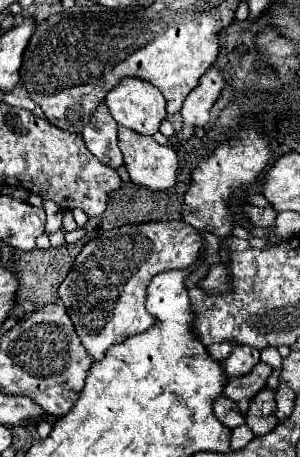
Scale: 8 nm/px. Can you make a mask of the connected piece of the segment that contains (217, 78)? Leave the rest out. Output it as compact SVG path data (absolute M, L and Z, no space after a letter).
M212 67L200 79L198 87L186 97L180 115L184 117L184 129L178 133L178 139L188 139L194 135L194 127L202 127L210 119L210 109L220 97L226 81L218 67Z

